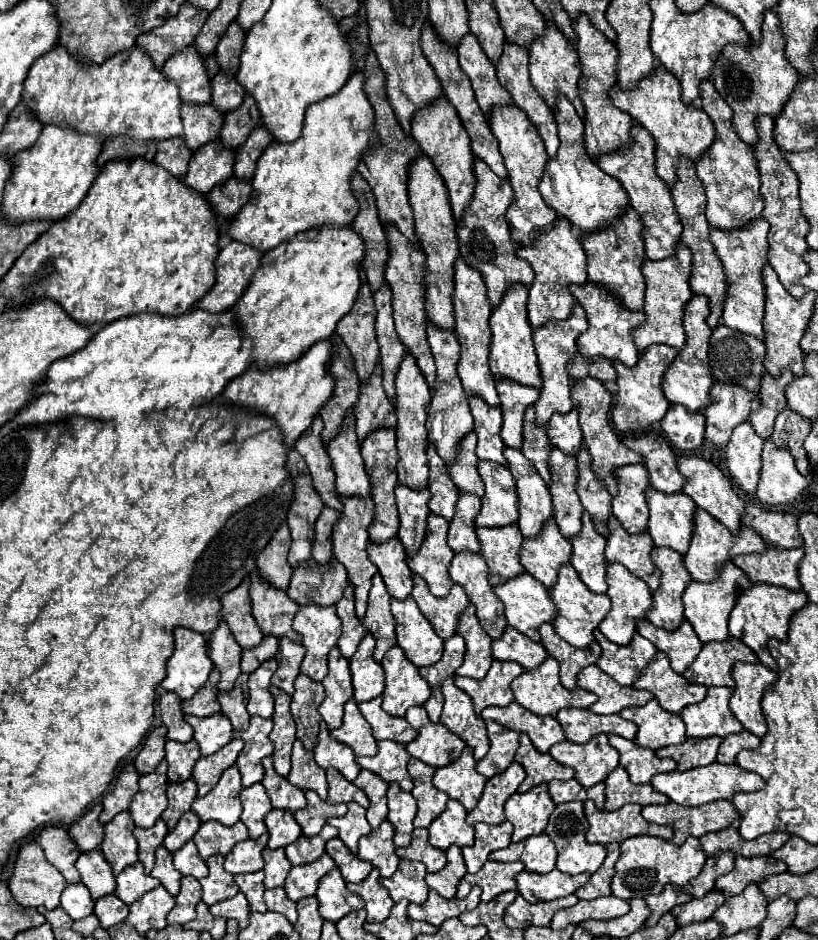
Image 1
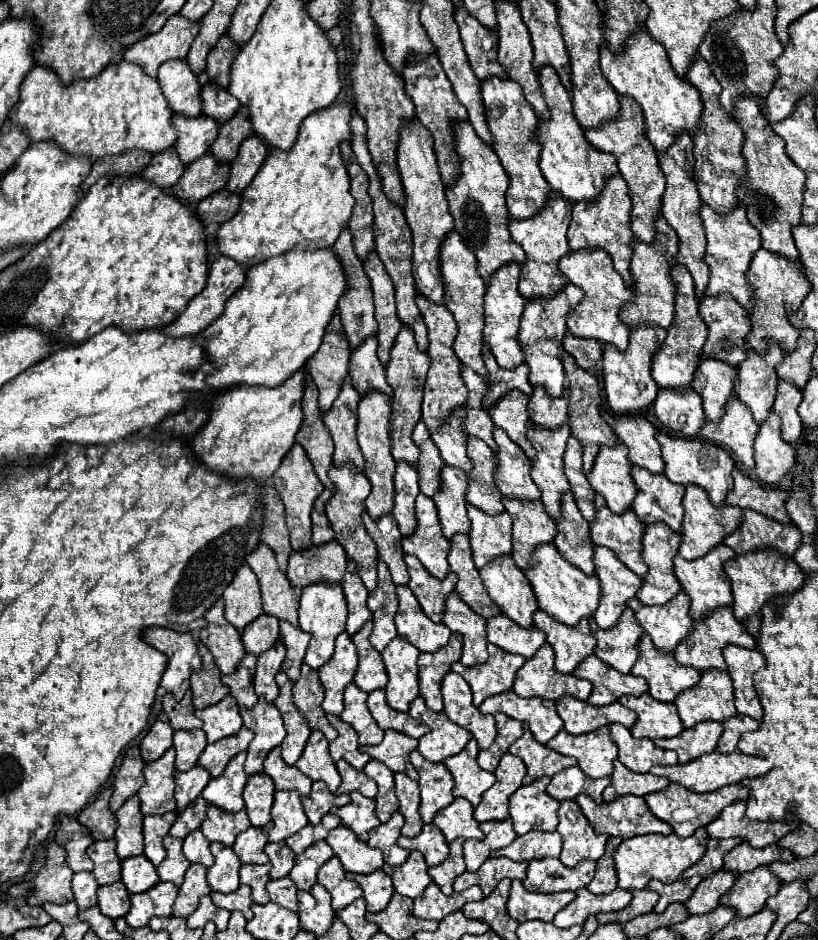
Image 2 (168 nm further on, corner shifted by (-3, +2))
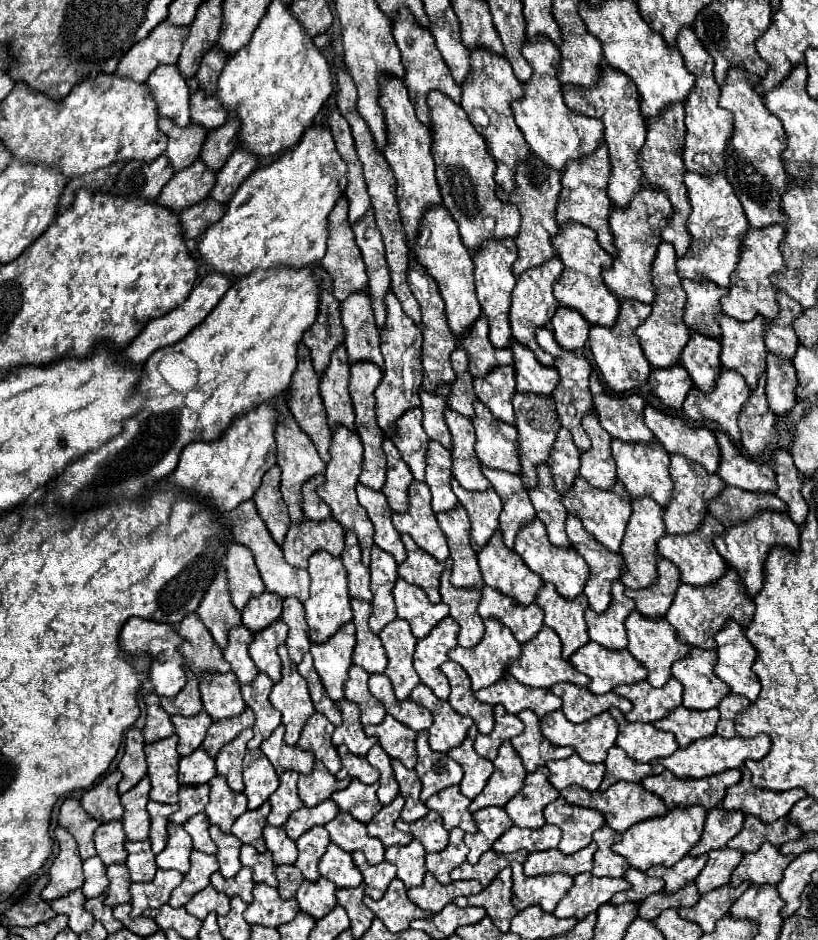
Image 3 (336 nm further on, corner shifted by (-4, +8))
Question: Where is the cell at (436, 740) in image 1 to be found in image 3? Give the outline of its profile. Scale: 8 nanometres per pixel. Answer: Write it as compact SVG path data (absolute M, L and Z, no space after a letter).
M419 683L411 699L423 707L427 707L433 715L433 725L429 727L429 745L437 753L447 753L455 745L461 745L467 737L467 729L473 725L471 717L463 717L447 701L441 701L433 695L433 691Z

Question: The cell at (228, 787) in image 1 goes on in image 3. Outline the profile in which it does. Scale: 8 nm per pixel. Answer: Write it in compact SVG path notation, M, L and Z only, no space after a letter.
M245 729L239 737L235 737L231 743L227 743L217 759L215 759L215 765L217 765L217 773L223 775L227 779L227 785L235 791L235 793L243 793L245 785L243 785L243 779L241 779L241 763L243 763L243 757L247 753L245 745L247 741L253 737L253 731L251 729Z

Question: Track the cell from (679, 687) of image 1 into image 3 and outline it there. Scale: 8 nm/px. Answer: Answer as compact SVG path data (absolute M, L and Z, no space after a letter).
M633 611L627 621L625 621L625 627L627 627L627 637L629 637L629 653L645 665L649 677L647 681L653 685L653 687L663 687L669 679L671 679L671 665L675 661L681 661L685 657L689 657L691 653L691 647L679 643L675 639L675 629L671 625L667 625L665 619L661 621L649 621L645 617L639 617L637 611Z

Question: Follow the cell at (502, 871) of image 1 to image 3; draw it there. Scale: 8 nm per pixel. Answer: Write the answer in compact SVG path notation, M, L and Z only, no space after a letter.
M487 851L481 855L481 859L471 865L471 863L463 863L457 869L451 871L451 879L459 881L459 879L477 879L483 887L487 887L501 869L509 867L513 861L517 863L525 863L527 859L527 851L515 851L511 855L499 855L495 851Z

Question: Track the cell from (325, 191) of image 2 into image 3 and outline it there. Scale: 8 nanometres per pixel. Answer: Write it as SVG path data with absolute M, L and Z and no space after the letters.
M311 125L303 133L297 147L287 149L271 165L255 169L241 183L241 187L229 201L221 221L211 225L199 239L199 253L213 267L213 271L221 271L235 279L245 277L253 269L267 269L273 265L301 267L309 263L319 263L327 249L329 213L333 211L337 201L345 195L345 187L347 187L347 165L343 163L343 159L335 149L331 129Z

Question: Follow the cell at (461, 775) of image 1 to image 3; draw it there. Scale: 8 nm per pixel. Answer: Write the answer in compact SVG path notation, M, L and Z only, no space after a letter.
M473 725L469 729L465 741L459 747L455 747L455 749L451 749L447 753L453 761L457 761L463 767L463 779L461 779L459 787L461 787L461 793L467 795L469 799L475 799L483 791L483 787L487 785L487 781L489 781L489 777L493 773L493 763L489 759L479 757L475 753L475 749L473 749L477 733L479 731Z

